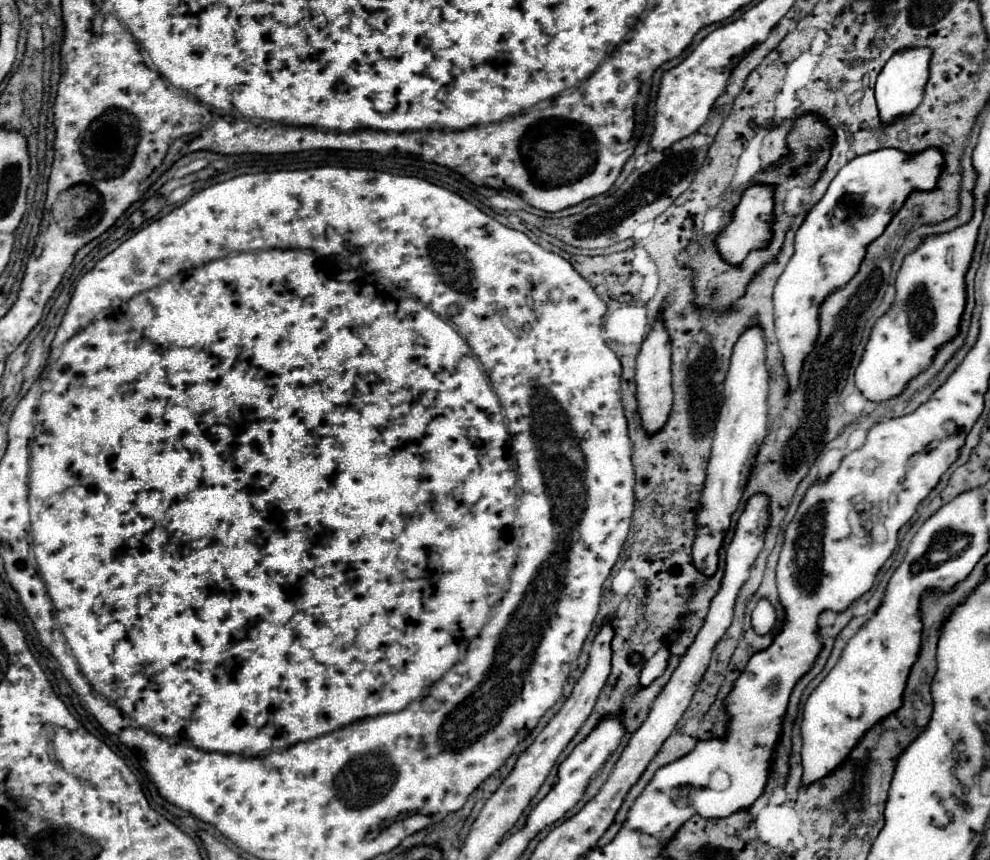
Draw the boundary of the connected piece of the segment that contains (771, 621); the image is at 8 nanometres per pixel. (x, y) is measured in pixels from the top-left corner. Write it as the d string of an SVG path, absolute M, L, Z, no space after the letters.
M760 600L752 612L752 628L758 634L766 634L776 624L776 612L768 600Z

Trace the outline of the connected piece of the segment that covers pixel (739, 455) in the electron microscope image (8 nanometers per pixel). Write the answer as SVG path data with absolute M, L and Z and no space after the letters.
M758 326L748 328L734 346L730 370L724 380L724 402L720 418L714 430L712 454L706 468L706 482L700 494L700 506L696 510L696 538L692 544L694 566L706 576L714 576L718 570L720 548L730 528L732 514L738 508L746 480L754 466L760 444L766 436L766 396L768 396L768 370L764 366L764 338Z

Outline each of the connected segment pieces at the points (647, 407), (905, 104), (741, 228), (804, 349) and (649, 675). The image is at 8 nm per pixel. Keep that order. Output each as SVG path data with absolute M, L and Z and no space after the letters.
M658 320L648 334L648 338L642 342L642 350L636 360L636 386L638 386L638 414L642 420L642 428L646 434L656 434L664 428L668 422L668 416L672 412L672 378L670 378L670 338L666 334L664 324Z
M908 48L908 50L896 52L888 60L888 64L880 72L880 76L876 80L876 88L874 88L878 110L880 110L880 120L884 120L884 124L894 122L896 116L900 116L900 114L912 112L920 104L924 84L928 80L928 62L930 62L928 48Z
M752 184L742 192L738 206L732 212L730 224L716 236L714 244L720 258L730 266L740 266L752 250L768 248L772 240L772 224L774 224L774 186L770 184Z
M928 146L914 154L898 148L880 148L850 160L836 174L824 198L810 210L796 232L796 252L774 288L776 336L784 358L788 392L796 390L802 364L816 346L816 336L820 334L818 310L822 302L854 278L866 256L868 244L886 230L912 192L936 190L944 166L944 154L936 146Z
M662 646L644 666L642 674L640 674L640 684L648 686L654 678L658 678L664 670L666 670L666 662L668 662L668 650Z

